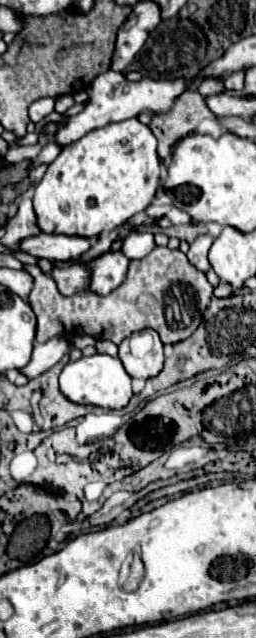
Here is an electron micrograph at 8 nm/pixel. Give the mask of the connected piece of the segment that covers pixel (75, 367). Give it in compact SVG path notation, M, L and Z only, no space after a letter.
M92 355L78 361L70 361L60 373L60 391L66 399L78 405L96 405L102 409L124 409L132 399L132 379L126 373L122 361L110 355Z

